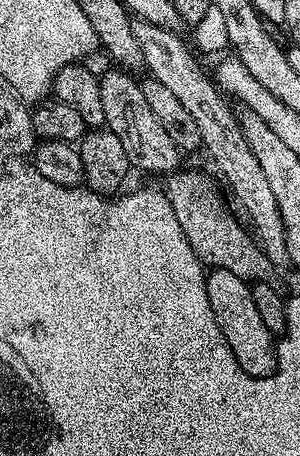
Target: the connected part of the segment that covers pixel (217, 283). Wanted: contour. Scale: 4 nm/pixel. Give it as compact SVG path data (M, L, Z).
M214 268L208 274L205 286L213 314L217 316L219 327L243 371L249 377L272 377L278 372L279 360L275 335L263 323L259 308L252 298L253 285L246 278L226 269Z

